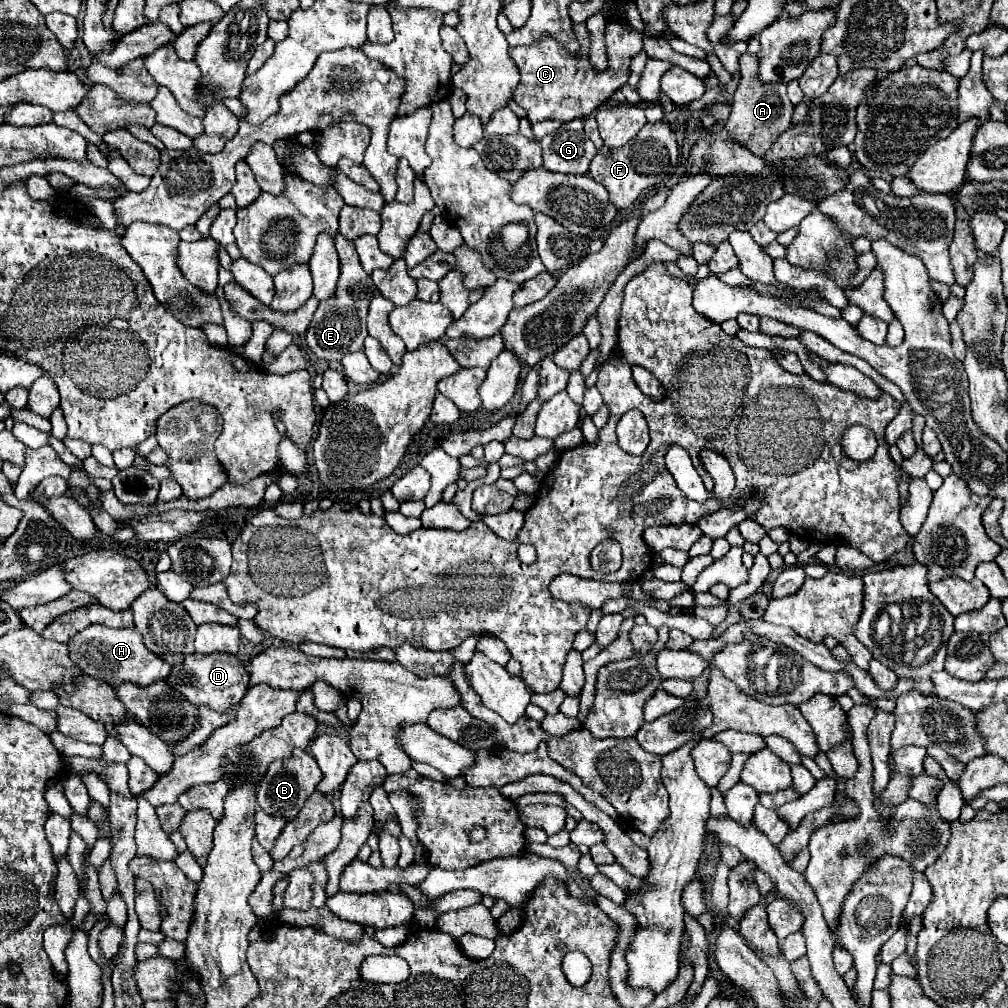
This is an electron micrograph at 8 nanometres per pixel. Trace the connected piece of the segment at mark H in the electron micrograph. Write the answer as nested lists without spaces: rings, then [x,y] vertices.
[[[90,624],[80,634],[96,634],[96,638],[90,642],[84,642],[84,644],[76,644],[74,650],[70,650],[72,662],[76,662],[76,666],[82,668],[88,676],[104,680],[114,688],[120,686],[122,682],[132,682],[140,688],[146,688],[154,682],[162,680],[162,676],[168,676],[168,672],[170,672],[168,662],[164,662],[156,654],[148,652],[148,648],[144,648],[142,636],[140,636],[140,632],[136,632],[136,628],[112,630],[112,628],[106,628],[100,624]]]

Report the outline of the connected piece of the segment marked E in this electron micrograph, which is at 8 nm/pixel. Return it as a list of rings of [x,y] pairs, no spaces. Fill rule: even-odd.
[[[340,232],[334,236],[334,246],[340,256],[340,278],[338,278],[338,288],[334,294],[332,304],[338,306],[334,310],[316,310],[314,318],[306,330],[306,342],[308,348],[322,360],[340,360],[348,352],[362,350],[364,338],[368,336],[366,332],[366,314],[368,314],[368,304],[374,294],[374,284],[370,274],[366,274],[360,266],[358,254],[354,250],[354,244],[348,242]]]

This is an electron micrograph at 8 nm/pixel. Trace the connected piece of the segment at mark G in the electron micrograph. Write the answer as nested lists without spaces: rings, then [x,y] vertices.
[[[580,118],[562,124],[554,134],[544,136],[540,146],[544,150],[544,168],[560,174],[586,174],[588,164],[596,154],[596,146],[586,136]]]

